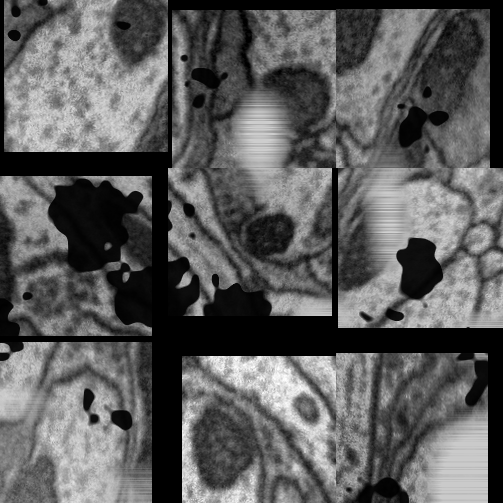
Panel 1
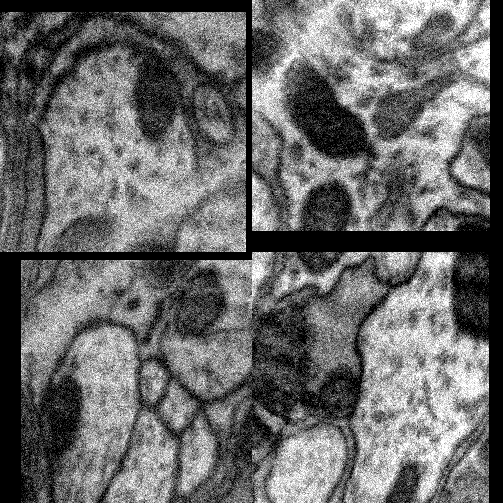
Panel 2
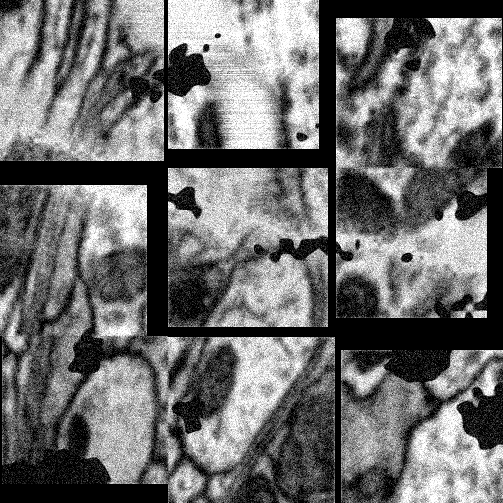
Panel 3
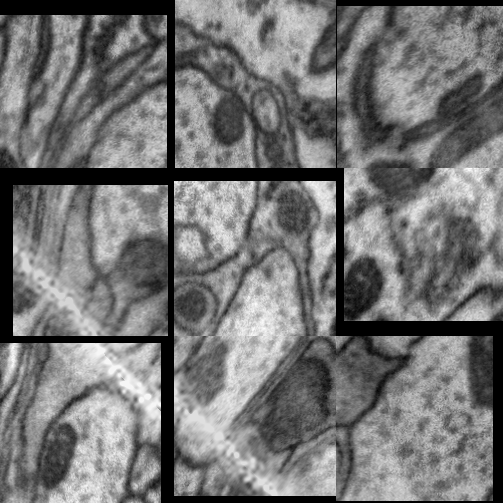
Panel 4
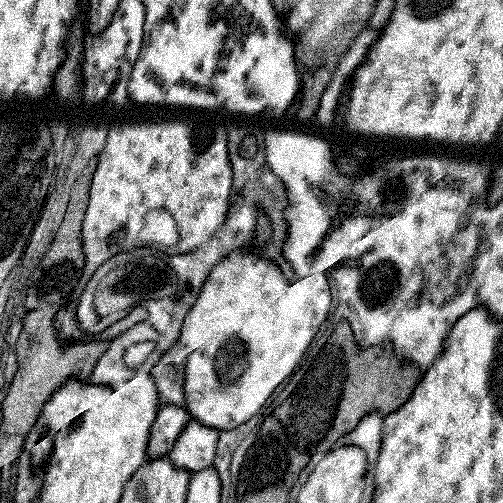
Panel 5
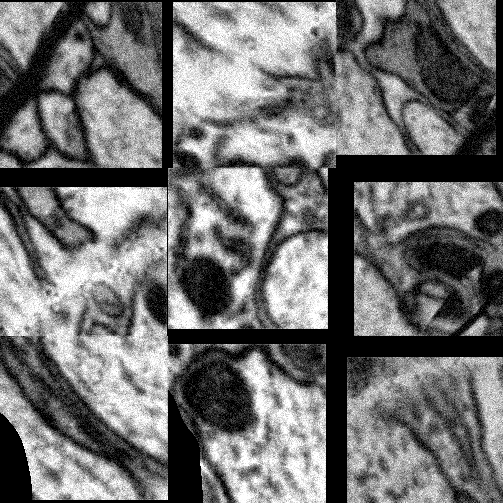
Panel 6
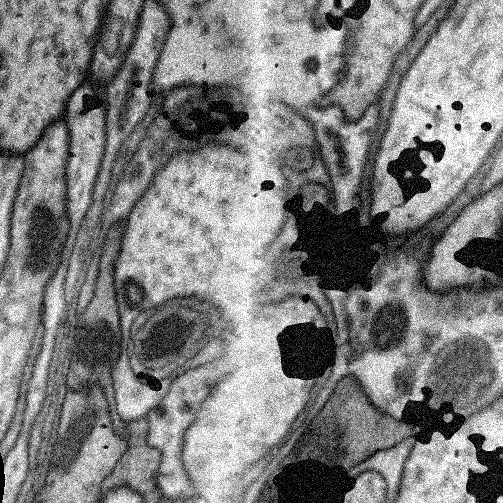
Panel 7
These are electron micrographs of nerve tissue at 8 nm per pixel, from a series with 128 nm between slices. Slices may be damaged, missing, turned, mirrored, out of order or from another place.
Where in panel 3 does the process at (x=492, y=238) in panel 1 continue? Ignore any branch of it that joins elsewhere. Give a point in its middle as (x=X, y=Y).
(x=168, y=451)

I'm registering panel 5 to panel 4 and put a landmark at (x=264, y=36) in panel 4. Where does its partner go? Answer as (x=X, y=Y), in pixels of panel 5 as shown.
(x=243, y=84)

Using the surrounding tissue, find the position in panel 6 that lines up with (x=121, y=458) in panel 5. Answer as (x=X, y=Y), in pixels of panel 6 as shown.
(x=96, y=131)

